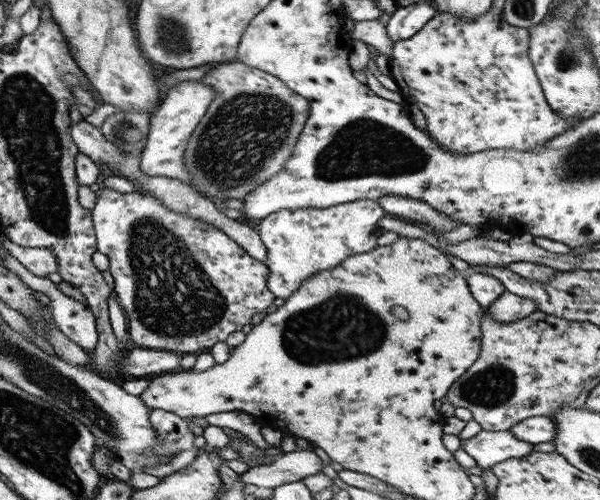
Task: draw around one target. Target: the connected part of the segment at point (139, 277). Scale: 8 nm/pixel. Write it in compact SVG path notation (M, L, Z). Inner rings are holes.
M104 187L100 193L97 194L97 198L94 204L94 207L91 209L91 220L93 225L93 230L95 233L95 249L102 253L103 255L106 255L106 258L109 261L108 271L110 272L110 275L112 276L112 293L115 295L115 299L117 304L121 307L121 311L123 312L123 317L125 319L125 327L127 331L127 336L130 338L130 341L136 345L138 348L146 348L146 349L155 349L155 350L164 350L164 351L172 351L172 352L178 352L180 355L184 354L197 354L202 351L208 351L214 343L218 342L224 342L224 339L226 339L227 335L229 333L232 333L232 331L240 331L240 330L246 330L256 319L260 318L263 315L264 309L272 304L272 301L274 301L274 295L272 295L272 292L268 291L268 287L266 287L266 278L268 278L268 269L266 265L262 262L259 262L258 260L254 260L251 256L247 255L247 252L244 251L242 247L239 247L232 239L229 239L226 234L224 234L223 231L220 231L218 228L215 228L214 226L200 220L200 218L192 218L192 216L189 216L188 214L180 214L180 212L174 212L170 210L170 208L164 206L164 204L160 204L156 198L145 194L140 194L139 191L136 192L130 192L130 193L120 193L118 191L114 191L114 189L108 189L108 187Z

